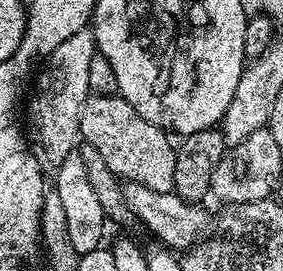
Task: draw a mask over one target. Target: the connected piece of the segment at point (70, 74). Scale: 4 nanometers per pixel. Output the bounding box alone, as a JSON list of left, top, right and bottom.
[27,28,94,175]

